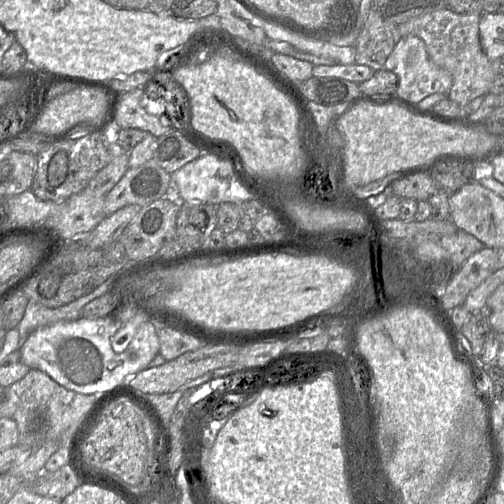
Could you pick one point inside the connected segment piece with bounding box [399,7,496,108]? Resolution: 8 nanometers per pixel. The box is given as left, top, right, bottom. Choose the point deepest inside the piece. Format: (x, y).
(452, 41)

